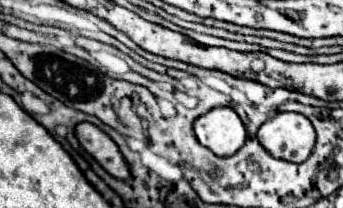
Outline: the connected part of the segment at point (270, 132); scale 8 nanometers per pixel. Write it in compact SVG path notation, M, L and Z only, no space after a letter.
M278 113L260 127L258 139L272 157L302 163L314 149L316 131L300 113Z

